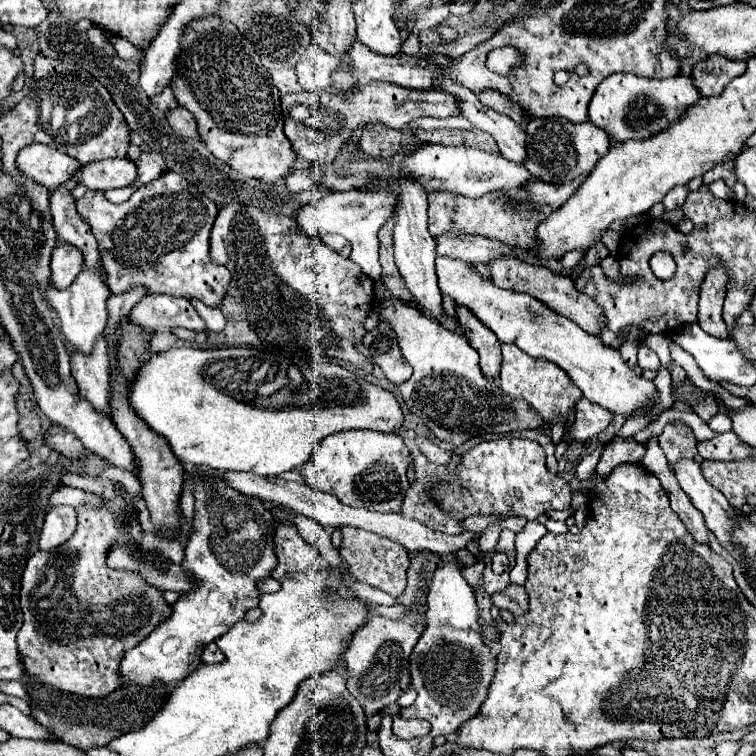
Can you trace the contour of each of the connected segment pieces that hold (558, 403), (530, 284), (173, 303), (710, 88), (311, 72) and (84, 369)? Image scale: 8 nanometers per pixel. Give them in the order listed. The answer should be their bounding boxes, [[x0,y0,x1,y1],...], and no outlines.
[[499,344,581,428],[489,256,605,336],[131,296,205,332],[691,54,745,98],[295,44,343,90],[71,334,109,412]]

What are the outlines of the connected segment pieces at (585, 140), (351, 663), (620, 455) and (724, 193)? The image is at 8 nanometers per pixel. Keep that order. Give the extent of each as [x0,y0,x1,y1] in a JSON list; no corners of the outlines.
[[525,118,609,184],[343,612,425,716],[597,436,645,476],[709,180,735,198]]

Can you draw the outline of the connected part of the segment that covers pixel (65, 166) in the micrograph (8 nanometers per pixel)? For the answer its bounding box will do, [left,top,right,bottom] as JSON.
[17,144,81,190]

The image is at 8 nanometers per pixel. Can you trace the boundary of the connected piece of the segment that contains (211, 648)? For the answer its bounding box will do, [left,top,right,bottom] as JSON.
[203,642,225,664]

